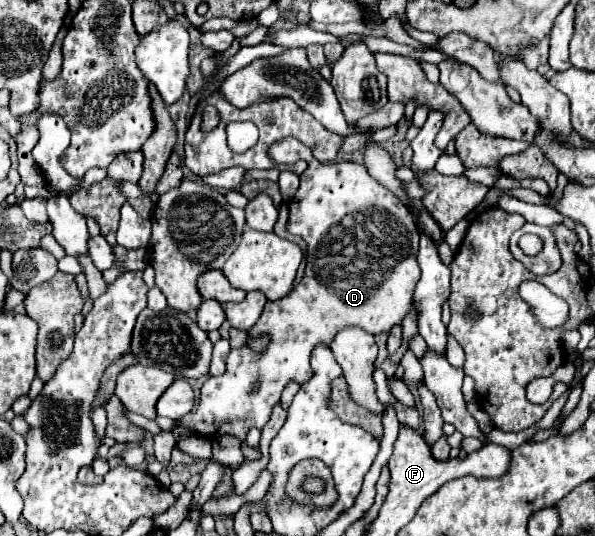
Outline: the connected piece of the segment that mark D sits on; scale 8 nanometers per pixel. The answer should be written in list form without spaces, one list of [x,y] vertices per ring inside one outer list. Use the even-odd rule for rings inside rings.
[[[313,160],[301,174],[301,186],[295,198],[289,202],[287,230],[307,242],[305,276],[285,298],[267,302],[267,308],[263,310],[255,328],[249,330],[249,336],[263,332],[271,336],[267,350],[259,356],[249,348],[231,350],[227,358],[227,372],[223,376],[211,376],[201,388],[197,410],[185,414],[179,420],[181,426],[191,428],[199,436],[219,438],[223,434],[233,434],[243,440],[249,428],[255,426],[261,430],[271,416],[271,408],[279,402],[285,384],[291,380],[303,384],[311,378],[313,372],[309,366],[309,354],[317,342],[329,344],[339,330],[349,326],[359,326],[371,334],[389,332],[391,326],[399,324],[411,308],[415,284],[419,282],[419,264],[415,260],[415,252],[419,250],[419,230],[403,202],[377,180],[373,180],[363,164],[323,164]],[[255,382],[259,382],[259,390],[257,394],[251,394]]]

